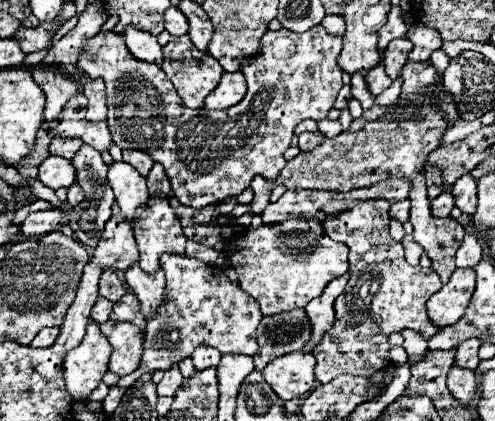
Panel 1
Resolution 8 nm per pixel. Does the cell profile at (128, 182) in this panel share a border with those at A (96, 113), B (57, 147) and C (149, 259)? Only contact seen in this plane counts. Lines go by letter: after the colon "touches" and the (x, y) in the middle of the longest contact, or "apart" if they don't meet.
A: apart
B: apart
C: touches (140, 210)

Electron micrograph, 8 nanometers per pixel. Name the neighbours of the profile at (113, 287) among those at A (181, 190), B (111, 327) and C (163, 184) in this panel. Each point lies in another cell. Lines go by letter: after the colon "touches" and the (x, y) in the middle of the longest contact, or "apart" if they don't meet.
A: apart
B: apart
C: apart

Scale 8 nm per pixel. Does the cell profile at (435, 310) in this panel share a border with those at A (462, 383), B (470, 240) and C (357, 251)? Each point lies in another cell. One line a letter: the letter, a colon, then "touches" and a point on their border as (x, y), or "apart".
A: apart
B: touches (465, 267)
C: touches (428, 312)

